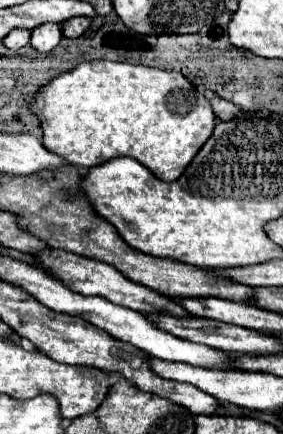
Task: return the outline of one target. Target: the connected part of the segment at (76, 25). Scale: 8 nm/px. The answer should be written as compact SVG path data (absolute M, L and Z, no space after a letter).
M72 17L72 19L62 23L62 33L66 37L80 37L88 27L90 27L90 19L88 17Z

